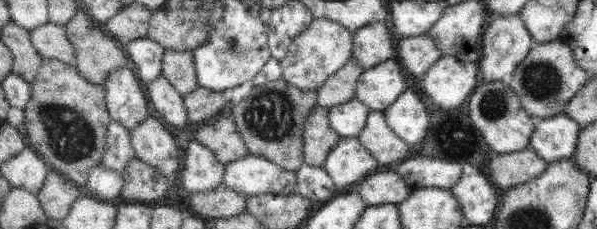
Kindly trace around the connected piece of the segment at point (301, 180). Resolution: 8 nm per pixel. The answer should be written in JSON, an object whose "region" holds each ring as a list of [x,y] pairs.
{"region":[[[303,163],[296,171],[295,193],[312,200],[330,201],[335,197],[336,186],[323,167]]]}

